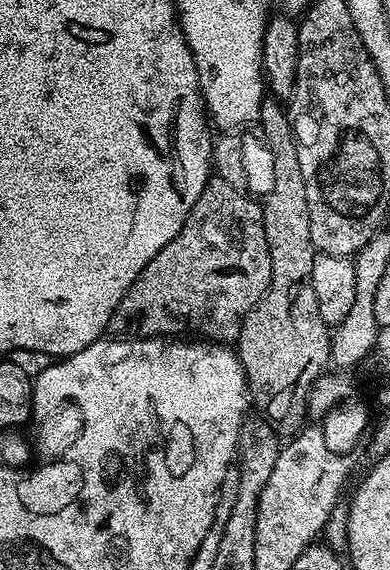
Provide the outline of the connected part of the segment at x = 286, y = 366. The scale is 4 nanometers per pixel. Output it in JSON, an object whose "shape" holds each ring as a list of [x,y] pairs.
{"shape":[[[267,97],[259,110],[257,127],[263,130],[263,139],[271,150],[271,192],[261,203],[271,258],[271,280],[262,301],[241,325],[237,354],[250,394],[254,402],[256,399],[263,406],[262,414],[267,422],[274,427],[276,435],[294,437],[308,422],[303,398],[309,395],[313,384],[331,363],[333,335],[321,317],[317,293],[313,293],[311,278],[317,252],[309,233],[309,197],[305,197],[305,177],[297,162],[292,116],[280,100]]]}

